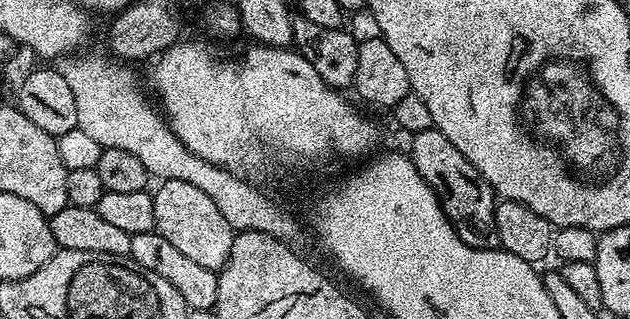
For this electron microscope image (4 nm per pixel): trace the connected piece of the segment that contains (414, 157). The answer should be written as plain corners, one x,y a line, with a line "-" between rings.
439,128
420,130
413,133
409,140
410,161
416,170
420,170
420,178
424,178
426,185
434,192
458,237
473,248
499,247
494,229
496,193
494,187
482,177
480,170
476,170
476,166
472,166
472,162
468,162
468,158
464,158
464,154
460,154
460,150
456,150
448,138
444,138

